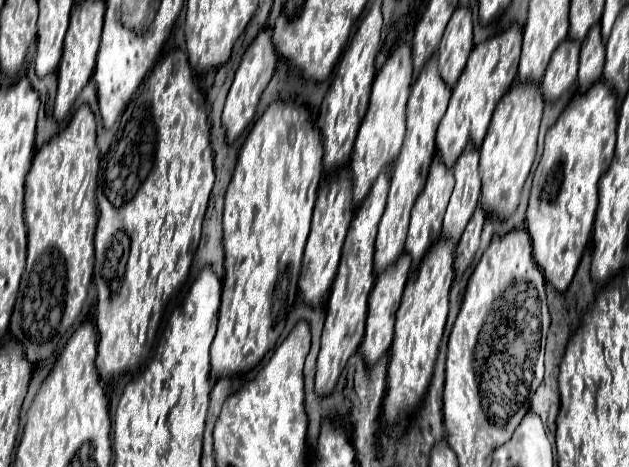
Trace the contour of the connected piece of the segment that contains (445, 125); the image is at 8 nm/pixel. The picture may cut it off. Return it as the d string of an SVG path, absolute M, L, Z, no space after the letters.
M513 23L501 35L495 35L485 43L475 45L475 51L471 51L471 59L467 59L467 67L463 69L459 83L453 87L447 113L437 129L437 155L443 159L447 167L455 165L457 157L461 155L461 151L469 141L473 141L475 147L483 143L497 101L507 93L517 75L519 53L521 53L521 29L517 23Z

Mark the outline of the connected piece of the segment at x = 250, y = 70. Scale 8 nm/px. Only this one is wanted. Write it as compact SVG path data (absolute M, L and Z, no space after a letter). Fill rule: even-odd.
M267 27L247 47L247 51L245 51L245 55L241 59L241 65L239 65L239 69L235 73L233 85L229 89L227 101L225 101L225 109L223 109L221 121L223 121L223 127L227 131L227 141L229 143L233 143L245 131L245 127L253 121L259 97L261 97L263 89L267 87L267 83L269 83L269 79L271 79L271 75L275 71L275 65L277 65L277 51L275 51L275 45L273 45L271 27Z

